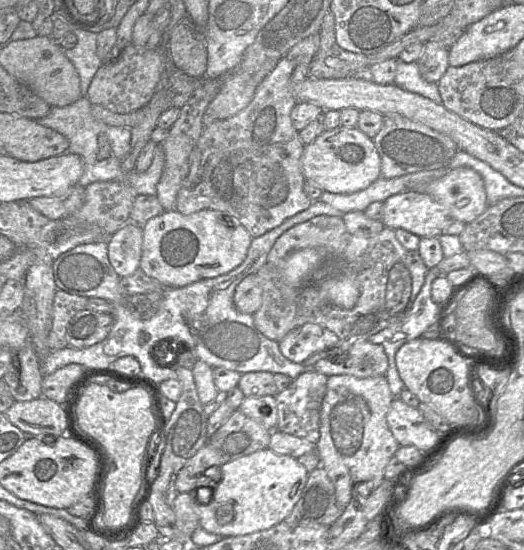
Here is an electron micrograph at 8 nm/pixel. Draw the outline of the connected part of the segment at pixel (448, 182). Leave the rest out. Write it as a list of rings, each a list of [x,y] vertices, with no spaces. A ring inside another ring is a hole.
[[[459,167],[448,171],[444,176],[426,184],[422,189],[407,191],[422,191],[443,206],[448,217],[465,224],[472,222],[487,208],[486,191],[480,174],[469,167]]]

